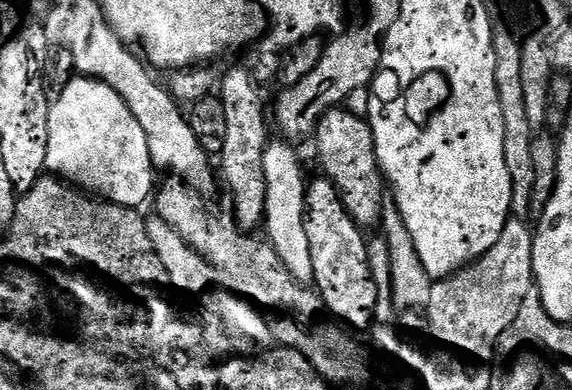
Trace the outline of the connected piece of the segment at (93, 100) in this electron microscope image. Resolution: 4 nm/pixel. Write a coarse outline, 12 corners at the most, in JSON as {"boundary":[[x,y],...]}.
{"boundary":[[95,77],[51,102],[45,170],[140,209],[142,123]]}

